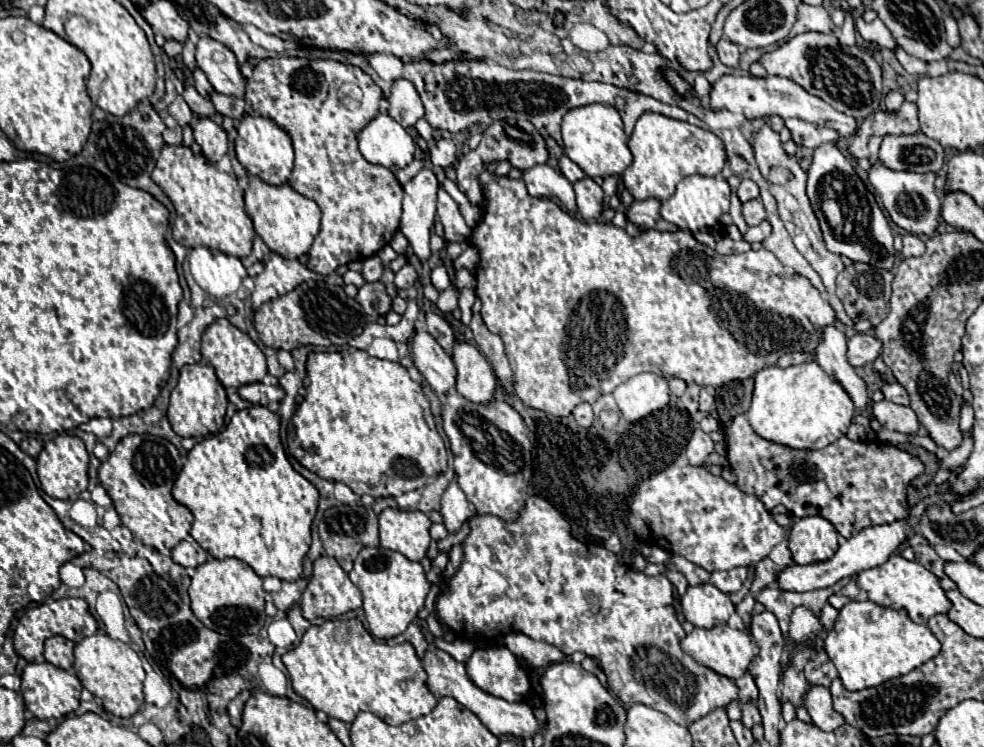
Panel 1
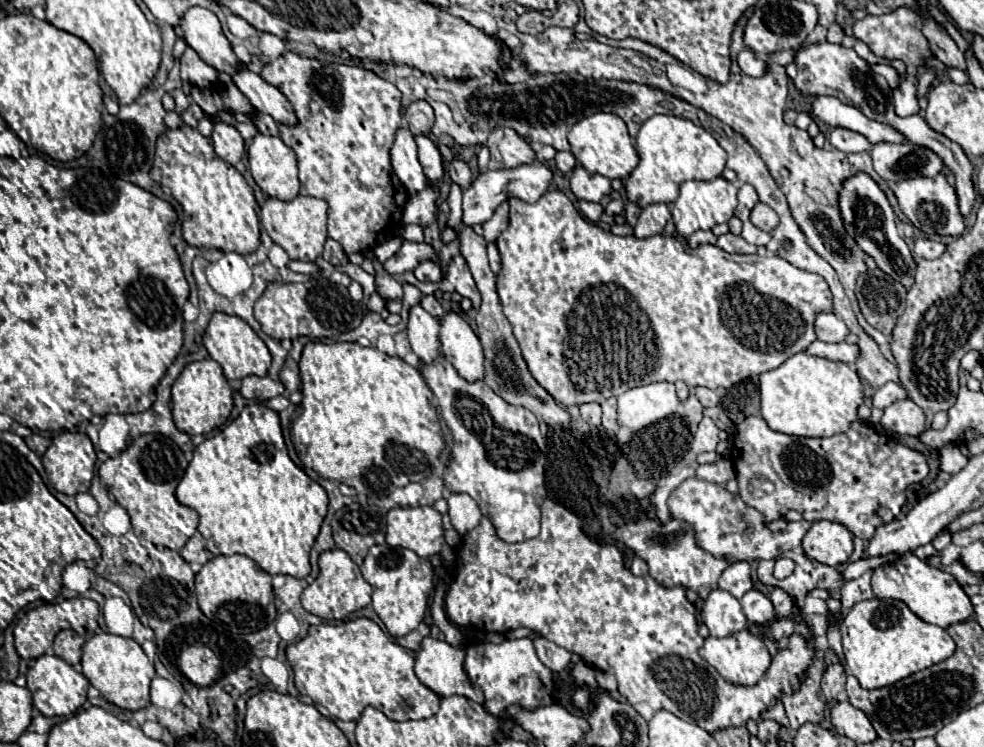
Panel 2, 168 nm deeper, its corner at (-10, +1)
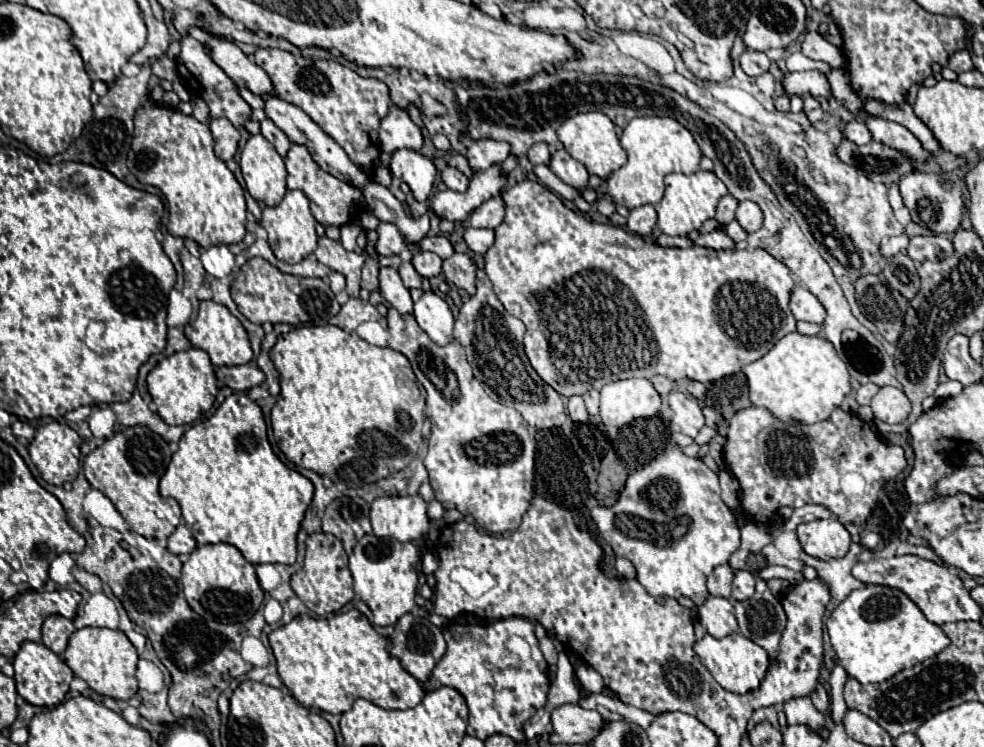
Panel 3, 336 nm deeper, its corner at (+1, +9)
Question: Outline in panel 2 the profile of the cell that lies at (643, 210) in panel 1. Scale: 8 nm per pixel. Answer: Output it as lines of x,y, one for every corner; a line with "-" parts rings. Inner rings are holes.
649,204
643,208
637,224
635,224
635,236
637,238
649,238
655,234
661,234
667,220
671,218
667,204

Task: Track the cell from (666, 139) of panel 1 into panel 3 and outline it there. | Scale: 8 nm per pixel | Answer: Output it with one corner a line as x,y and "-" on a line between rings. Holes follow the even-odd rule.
634,118
624,128
620,144
628,154
628,162
608,178
608,194
614,204
624,204
628,210
660,202
666,174
694,174
700,170
700,148
696,146
692,134
688,134
688,130
672,118

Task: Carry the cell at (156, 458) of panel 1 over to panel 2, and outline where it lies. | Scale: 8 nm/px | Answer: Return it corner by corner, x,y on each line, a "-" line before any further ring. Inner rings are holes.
143,434
133,440
117,458
109,458
99,468
99,478
109,494
127,510
133,532
169,550
181,550
185,542
195,534
199,514
193,508
183,506
175,498
175,488
181,482
187,468
187,460
181,448
161,434

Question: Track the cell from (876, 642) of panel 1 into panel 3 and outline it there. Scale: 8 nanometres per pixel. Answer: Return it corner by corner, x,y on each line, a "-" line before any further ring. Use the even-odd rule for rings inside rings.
868,584
862,590
854,590
828,618
826,630
830,634
830,642
834,646
834,652
838,656
838,662
848,672
848,676
856,678
860,684
880,684
884,680
890,680
894,674
898,674
904,668
912,668
938,652
942,652
950,638
942,632
938,624
932,624
926,620
922,610
898,588
880,586
880,584

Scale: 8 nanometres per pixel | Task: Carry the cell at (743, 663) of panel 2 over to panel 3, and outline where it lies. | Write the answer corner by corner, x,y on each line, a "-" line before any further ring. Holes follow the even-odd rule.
734,632
726,638
712,638
706,634
702,640
694,644
694,652
700,658
700,662
708,668
708,672
714,676
714,680
736,694
746,694
750,690
756,690
760,686
760,680
764,678
768,670
768,654
764,648
756,646
754,642
748,642
740,632

